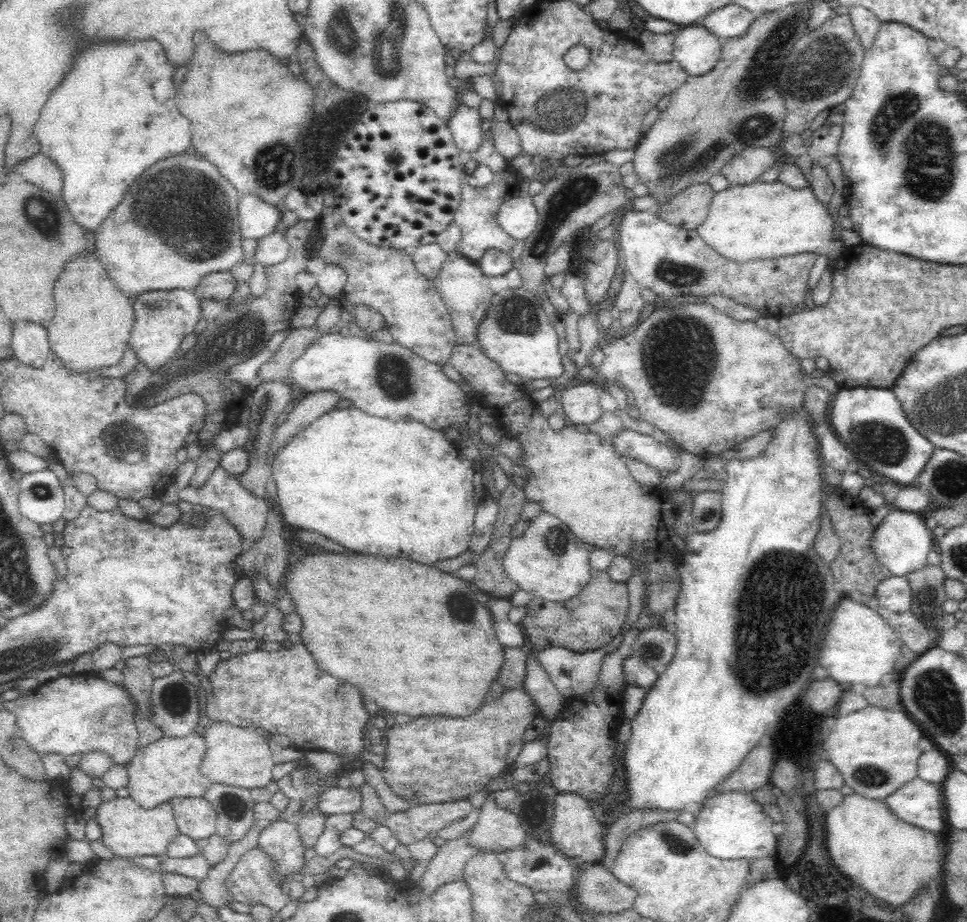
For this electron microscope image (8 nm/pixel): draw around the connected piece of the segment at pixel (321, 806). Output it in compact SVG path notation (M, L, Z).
M327 787L318 796L317 809L326 815L336 813L355 813L362 806L362 795L358 787Z

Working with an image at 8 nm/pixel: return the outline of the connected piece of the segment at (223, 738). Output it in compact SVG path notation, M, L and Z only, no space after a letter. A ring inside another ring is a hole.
M216 722L204 728L203 737L207 746L199 771L212 783L227 784L242 788L262 788L273 781L272 770L275 762L272 758L267 738L258 734L254 727L234 726L229 722Z

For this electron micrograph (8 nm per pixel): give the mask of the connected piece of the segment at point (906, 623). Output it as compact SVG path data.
M911 611L888 612L885 620L894 629L902 644L918 655L932 648L936 643L936 634L928 632L926 625Z

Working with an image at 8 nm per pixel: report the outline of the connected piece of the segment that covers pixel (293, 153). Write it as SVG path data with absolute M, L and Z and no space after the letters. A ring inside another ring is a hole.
M196 32L193 36L193 57L188 62L189 72L184 78L182 85L178 88L175 102L178 111L182 116L186 117L191 124L192 130L192 146L194 150L198 150L198 154L202 158L206 158L208 162L212 162L218 169L218 172L228 178L234 188L242 194L256 194L260 196L264 202L270 202L270 205L276 208L283 208L283 201L288 192L292 188L297 188L300 181L304 178L304 168L302 167L302 152L300 152L300 142L298 142L300 136L300 128L304 122L306 122L308 114L311 112L314 102L314 90L305 80L300 77L294 76L288 66L286 66L282 59L266 52L265 50L248 50L246 52L222 52L219 48L216 48L212 41L207 38L205 32Z

